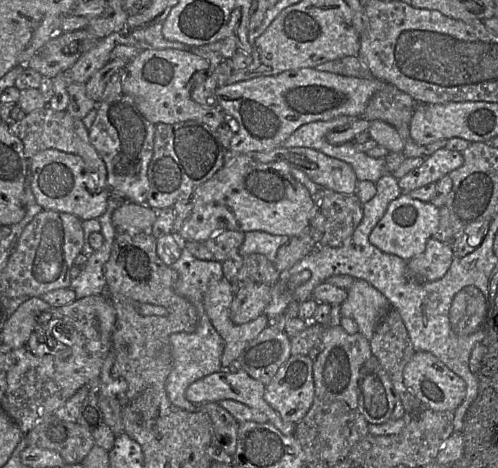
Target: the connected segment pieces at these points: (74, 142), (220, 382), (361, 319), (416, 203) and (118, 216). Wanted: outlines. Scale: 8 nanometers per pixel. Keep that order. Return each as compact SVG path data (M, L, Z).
M47 106L32 111L19 121L9 125L11 133L18 137L22 144L25 157L31 159L35 154L47 149L55 149L65 153L78 155L82 158L88 171L95 177L102 188L107 184L107 169L89 140L89 130L82 120L76 119L65 111L54 111Z
M228 367L191 383L186 389L185 397L195 405L202 405L206 402L219 403L219 401L225 399L241 402L264 413L268 417L268 421L284 435L294 435L296 423L284 421L280 417L280 415L264 400L264 390L265 384L251 377L245 370Z
M355 279L341 304L341 315L354 320L358 332L369 341L391 308L389 300L375 287L365 280Z
M402 193L388 205L384 215L369 235L369 242L382 252L396 255L409 261L420 255L426 248L427 241L432 237L439 225L439 208L431 202L423 202Z
M123 202L112 214L112 224L116 231L149 231L157 218L158 211L144 204Z

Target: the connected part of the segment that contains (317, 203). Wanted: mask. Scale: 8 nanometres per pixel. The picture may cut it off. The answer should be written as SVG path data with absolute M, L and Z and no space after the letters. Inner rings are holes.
M323 187L312 199L310 226L321 234L319 246L341 246L363 218L363 204L359 197L355 193L338 193Z

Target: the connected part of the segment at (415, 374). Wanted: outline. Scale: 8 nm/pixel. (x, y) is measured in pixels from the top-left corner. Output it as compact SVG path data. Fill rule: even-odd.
M426 351L415 352L403 370L405 387L419 400L422 407L437 412L454 412L466 395L464 380L450 370L435 355Z

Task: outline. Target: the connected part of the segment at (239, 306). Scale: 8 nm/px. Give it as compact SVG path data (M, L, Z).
M245 283L236 291L230 306L230 317L235 324L243 324L264 313L271 300L271 286L264 283Z

